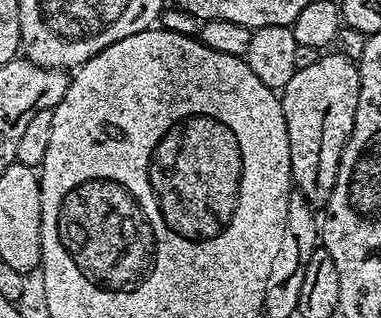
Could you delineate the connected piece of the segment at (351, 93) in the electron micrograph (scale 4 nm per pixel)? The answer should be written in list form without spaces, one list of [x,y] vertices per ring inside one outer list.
[[[336,50],[322,54],[319,62],[311,66],[298,68],[291,82],[280,89],[281,109],[287,122],[291,180],[296,191],[301,192],[315,210],[324,209],[331,198],[331,190],[335,190],[339,162],[359,106],[360,89],[358,65]]]

